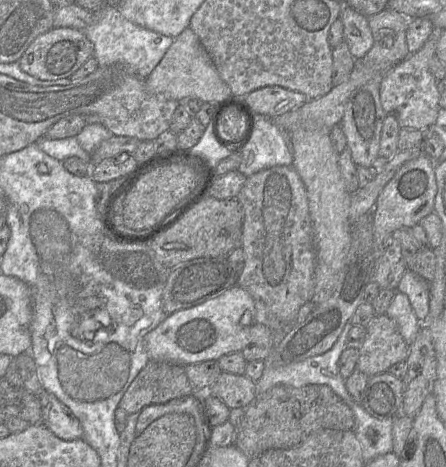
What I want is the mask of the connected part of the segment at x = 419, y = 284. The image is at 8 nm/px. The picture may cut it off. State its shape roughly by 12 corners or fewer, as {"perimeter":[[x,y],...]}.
{"perimeter":[[407,269],[397,291],[417,318],[429,314],[430,283]]}

